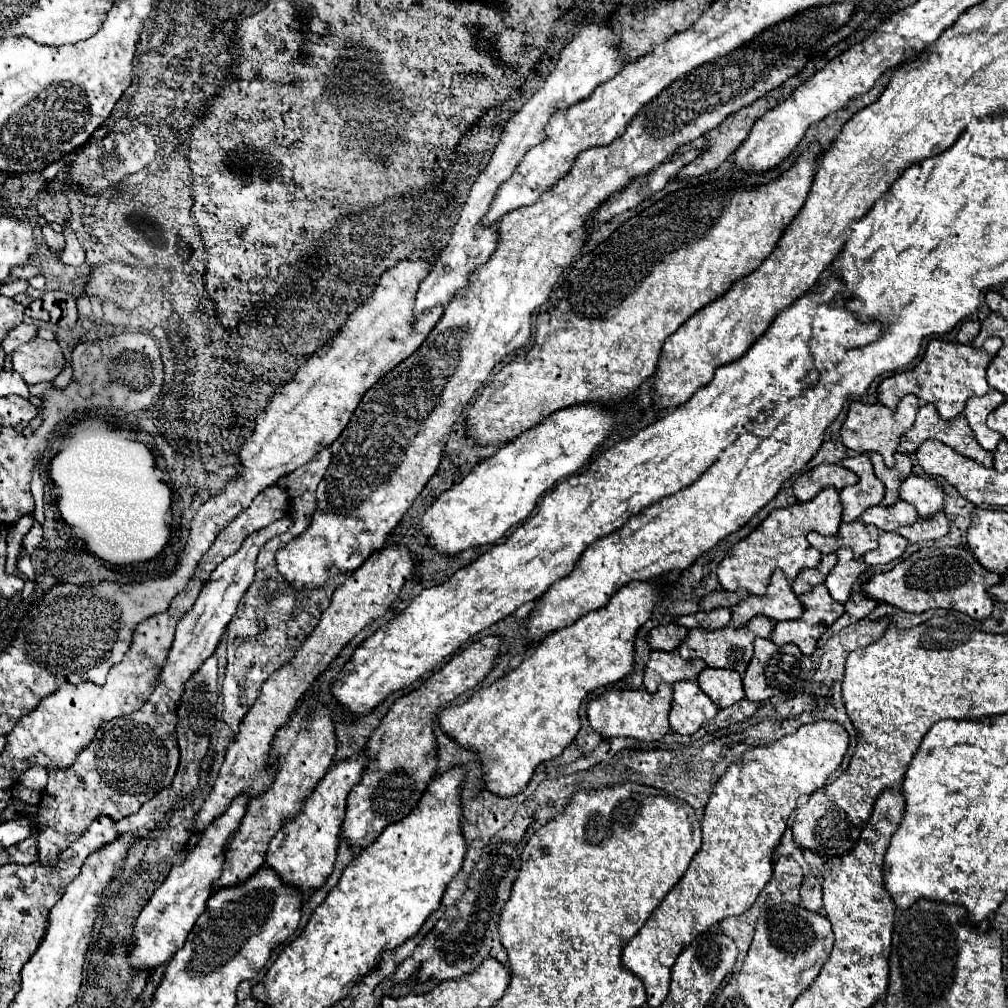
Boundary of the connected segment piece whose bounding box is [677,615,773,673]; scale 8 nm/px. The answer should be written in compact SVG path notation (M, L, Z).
M757 615L755 619L751 619L747 625L743 627L723 627L721 631L703 631L703 629L691 629L687 633L687 637L681 641L677 653L683 659L703 659L709 667L717 667L717 669L735 669L739 673L743 673L753 657L753 639L755 637L769 637L773 629L773 621L767 619L765 615Z

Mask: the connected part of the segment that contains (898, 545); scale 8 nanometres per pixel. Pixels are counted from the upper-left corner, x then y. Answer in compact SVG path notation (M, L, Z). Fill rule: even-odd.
M881 533L879 535L879 547L873 551L867 551L863 555L867 565L885 565L893 559L899 559L909 545L907 539L903 539L899 533Z

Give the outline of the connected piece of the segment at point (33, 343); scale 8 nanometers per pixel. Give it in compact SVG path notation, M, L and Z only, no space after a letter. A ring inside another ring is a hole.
M35 337L13 351L11 363L13 369L25 379L25 383L37 385L43 381L51 383L63 371L65 357L55 339L45 341L41 337Z

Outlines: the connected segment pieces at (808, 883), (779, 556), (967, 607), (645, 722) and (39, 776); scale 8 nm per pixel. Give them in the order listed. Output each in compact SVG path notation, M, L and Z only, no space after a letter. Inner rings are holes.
M813 873L803 877L799 893L801 893L801 903L799 903L801 907L805 907L805 909L809 909L813 913L821 911L821 907L823 907L821 905L821 883Z
M835 487L821 489L811 501L807 503L795 503L793 507L775 509L747 539L739 541L727 557L717 567L719 583L729 589L747 589L753 595L763 595L767 591L769 577L775 569L781 569L791 581L797 577L797 573L805 567L817 567L821 561L821 553L815 551L807 543L807 533L819 531L819 533L835 533L841 525L841 501Z
M925 547L925 549L919 549L913 555L909 555L905 561L897 563L893 569L873 575L871 581L865 583L863 591L873 601L889 603L889 605L895 605L909 613L923 613L927 609L955 609L955 611L967 613L973 619L985 619L987 615L991 615L991 607L993 607L993 599L987 595L987 587L997 585L999 581L1001 581L1001 577L997 573L981 567L979 561L965 547L939 547L939 549Z
M661 683L655 693L647 693L645 689L627 689L627 691L611 689L589 701L587 717L589 717L591 727L601 737L633 737L633 739L641 739L641 741L655 741L655 739L661 739L663 735L667 735L667 731L669 731L667 715L669 715L669 707L671 707L671 697L673 697L673 689L667 683Z
M35 765L31 769L27 769L21 779L19 779L21 785L25 787L31 787L31 789L37 789L37 791L43 791L43 787L47 785L47 769Z

